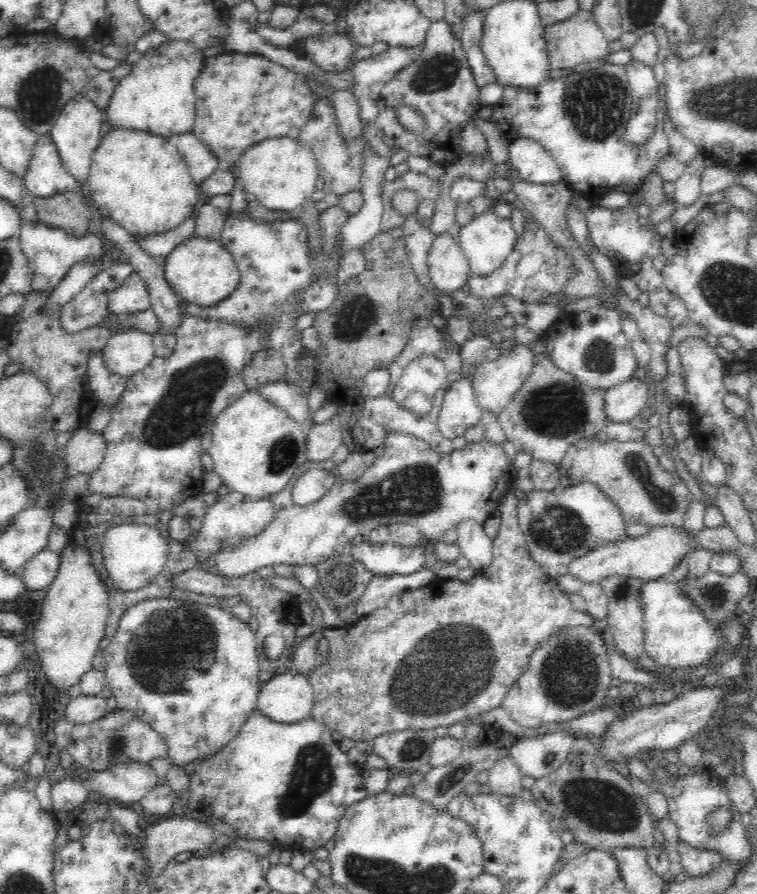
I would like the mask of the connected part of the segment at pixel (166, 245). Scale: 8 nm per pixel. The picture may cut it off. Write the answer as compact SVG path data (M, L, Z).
M197 208L192 212L191 216L184 220L178 227L165 232L164 234L155 236L146 236L146 238L139 238L138 243L155 257L167 257L172 250L178 248L182 242L192 240L195 237L195 230L199 216Z

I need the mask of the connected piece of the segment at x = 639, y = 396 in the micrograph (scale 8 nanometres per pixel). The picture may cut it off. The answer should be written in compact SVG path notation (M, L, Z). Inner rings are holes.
M627 378L605 390L604 410L611 422L629 422L640 415L648 398L650 386L646 379Z

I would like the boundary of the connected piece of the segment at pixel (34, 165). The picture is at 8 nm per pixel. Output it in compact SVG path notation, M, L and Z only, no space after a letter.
M49 133L37 135L30 166L23 178L30 194L50 197L75 188L75 178L66 169Z

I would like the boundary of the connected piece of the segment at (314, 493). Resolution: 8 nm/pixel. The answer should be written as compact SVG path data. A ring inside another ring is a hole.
M320 468L299 474L292 485L292 498L296 505L304 506L323 498L335 484L334 473Z

